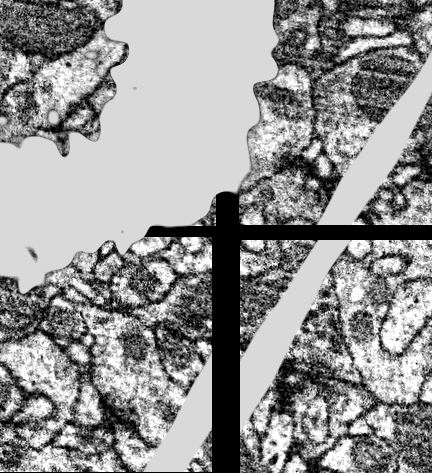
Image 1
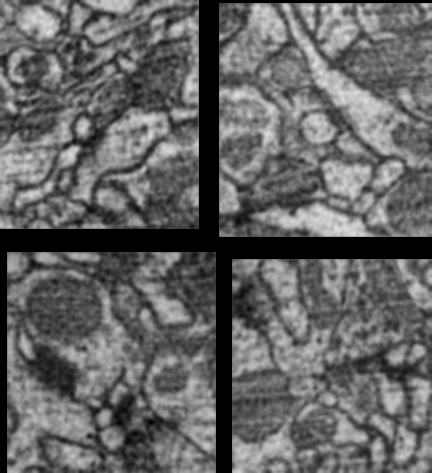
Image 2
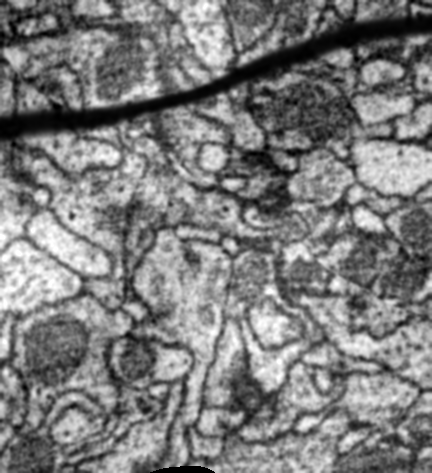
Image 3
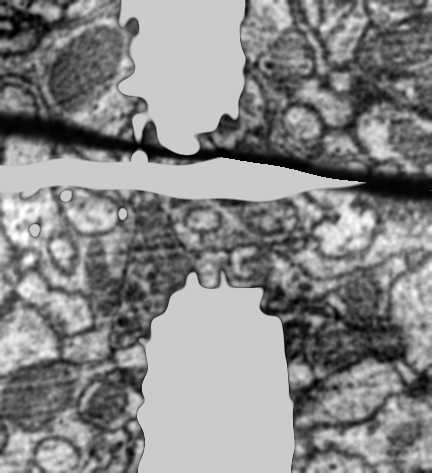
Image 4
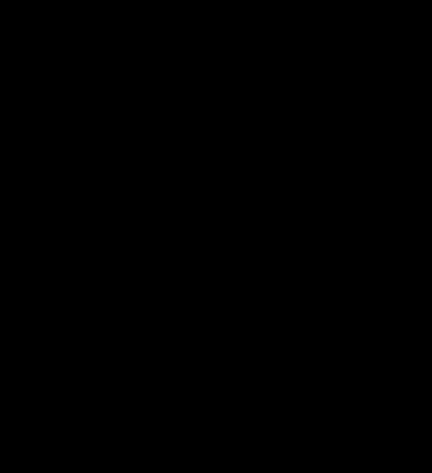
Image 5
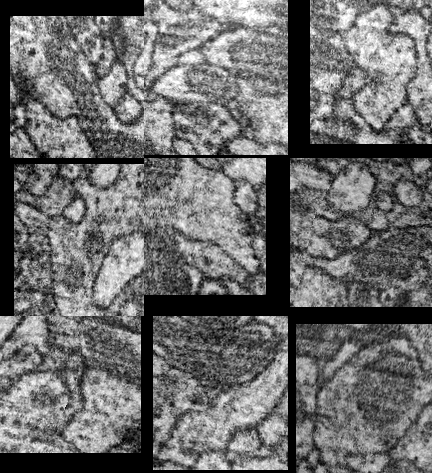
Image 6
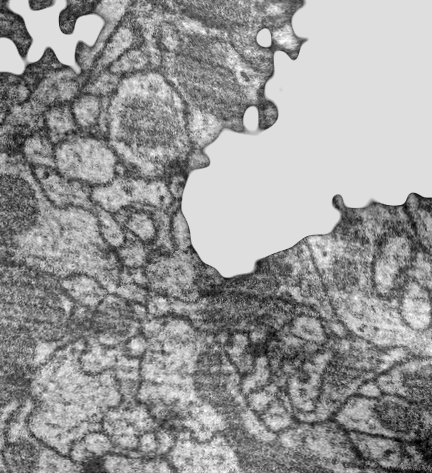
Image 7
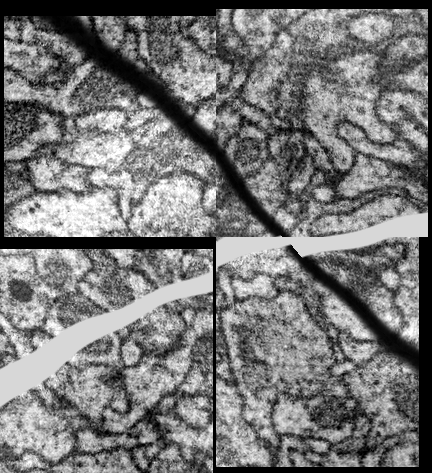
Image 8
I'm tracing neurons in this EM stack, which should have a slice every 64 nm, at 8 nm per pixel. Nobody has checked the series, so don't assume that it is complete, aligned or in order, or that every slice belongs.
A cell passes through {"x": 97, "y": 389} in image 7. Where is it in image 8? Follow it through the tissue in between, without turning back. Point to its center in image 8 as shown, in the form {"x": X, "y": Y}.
{"x": 92, "y": 389}

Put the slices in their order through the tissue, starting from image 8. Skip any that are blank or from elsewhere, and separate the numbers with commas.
8, 3, 4, 2, 1, 6, 7

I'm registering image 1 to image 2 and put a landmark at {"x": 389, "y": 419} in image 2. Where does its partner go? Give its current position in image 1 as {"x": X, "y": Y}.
{"x": 291, "y": 440}

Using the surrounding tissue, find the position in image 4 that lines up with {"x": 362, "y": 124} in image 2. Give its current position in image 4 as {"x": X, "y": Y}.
{"x": 358, "y": 121}

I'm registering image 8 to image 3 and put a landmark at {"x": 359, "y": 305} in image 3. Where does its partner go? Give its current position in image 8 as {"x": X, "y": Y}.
{"x": 113, "y": 381}

